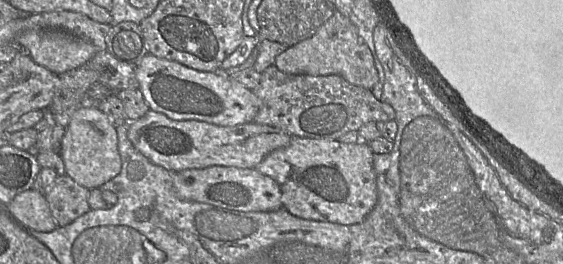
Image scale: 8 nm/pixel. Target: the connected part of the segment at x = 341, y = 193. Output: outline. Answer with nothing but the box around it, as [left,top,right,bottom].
[255,136,378,225]

